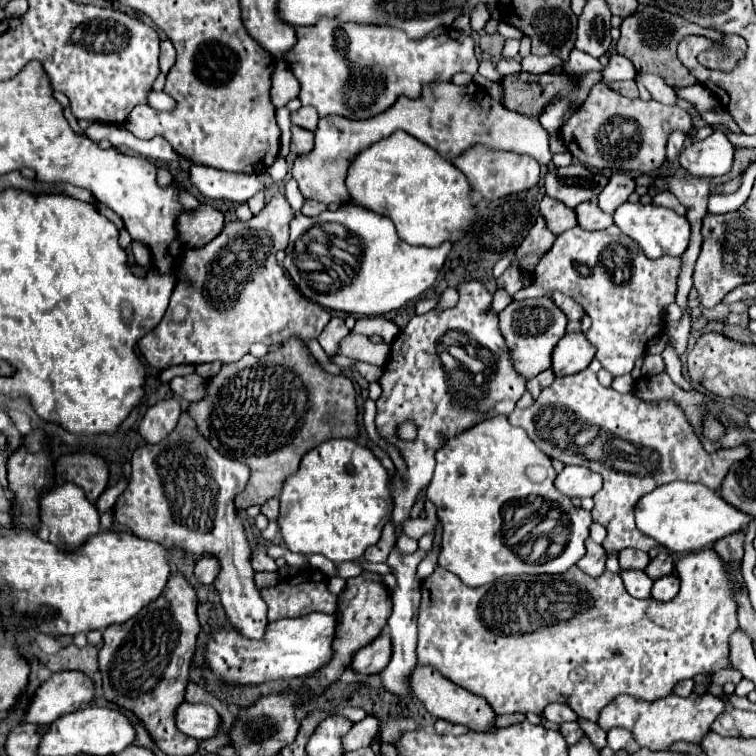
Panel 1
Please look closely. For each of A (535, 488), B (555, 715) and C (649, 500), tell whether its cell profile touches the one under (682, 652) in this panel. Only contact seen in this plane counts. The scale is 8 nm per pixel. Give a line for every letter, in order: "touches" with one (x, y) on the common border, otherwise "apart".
A: touches (501, 577)
B: touches (564, 703)
C: touches (694, 551)

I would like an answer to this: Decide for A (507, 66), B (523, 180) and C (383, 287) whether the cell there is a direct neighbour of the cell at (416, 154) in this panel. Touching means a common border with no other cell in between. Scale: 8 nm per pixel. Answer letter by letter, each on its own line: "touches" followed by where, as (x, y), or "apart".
A: apart
B: touches (463, 174)
C: touches (397, 231)

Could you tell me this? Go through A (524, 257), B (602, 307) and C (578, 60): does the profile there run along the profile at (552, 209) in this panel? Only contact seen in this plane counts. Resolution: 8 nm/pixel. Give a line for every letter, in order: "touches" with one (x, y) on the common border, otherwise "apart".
A: touches (547, 226)
B: touches (566, 230)
C: apart

